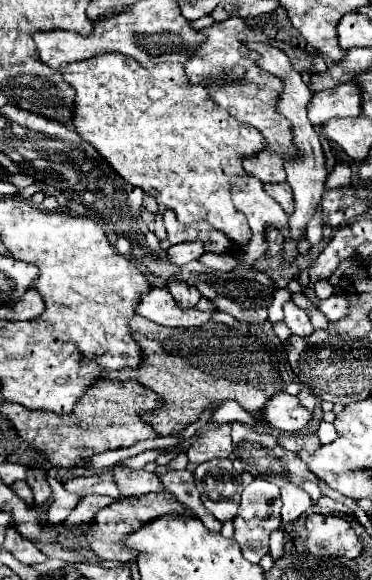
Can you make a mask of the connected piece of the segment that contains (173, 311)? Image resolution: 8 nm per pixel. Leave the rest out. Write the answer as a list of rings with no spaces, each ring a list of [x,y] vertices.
[[[154,287],[150,293],[142,295],[136,313],[166,327],[200,327],[212,319],[214,311],[200,311],[196,307],[180,309],[166,289]]]

